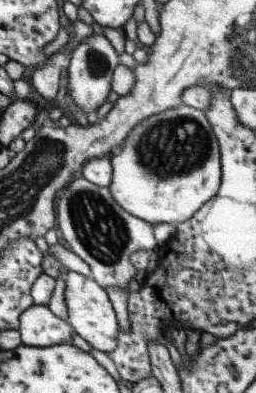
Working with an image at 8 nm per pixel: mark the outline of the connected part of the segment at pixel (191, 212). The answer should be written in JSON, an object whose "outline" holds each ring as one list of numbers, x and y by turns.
{"outline":[[184,105,154,114,136,125,117,154,111,157,113,178,108,188,113,198,129,214,150,224,186,223,190,221,221,189,223,167,221,145,205,110]]}

